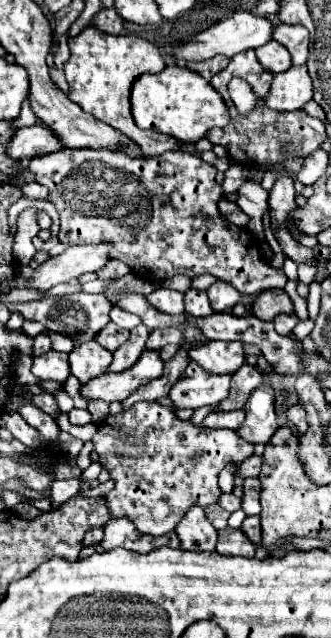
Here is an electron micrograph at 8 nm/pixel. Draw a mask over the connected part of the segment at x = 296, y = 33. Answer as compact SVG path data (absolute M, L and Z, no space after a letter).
M277 24L273 30L273 38L283 44L293 60L293 66L301 66L307 62L309 56L309 32L301 26Z

